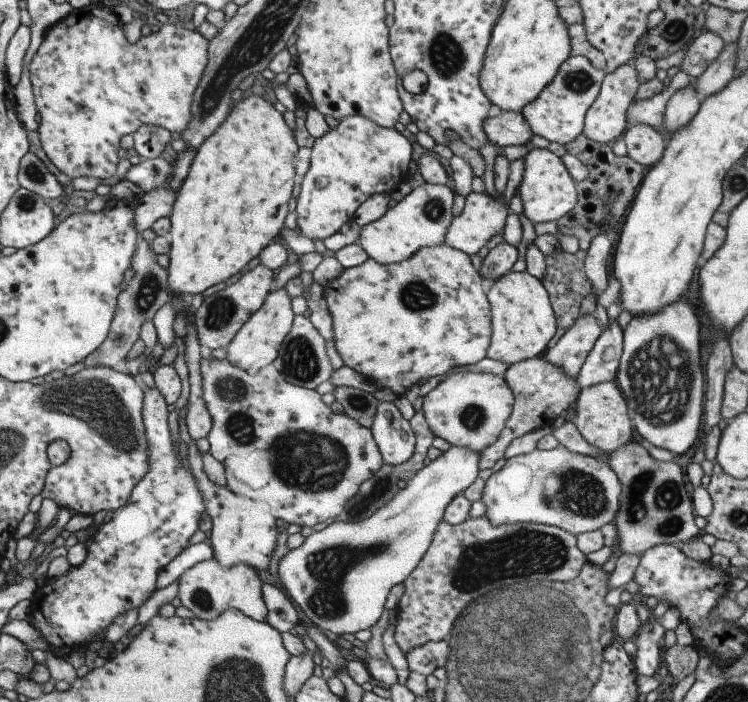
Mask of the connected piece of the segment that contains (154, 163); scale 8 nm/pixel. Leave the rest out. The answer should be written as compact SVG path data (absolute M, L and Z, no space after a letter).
M156 157L132 165L126 172L125 179L140 186L144 192L148 192L166 186L171 178L172 171L171 162Z

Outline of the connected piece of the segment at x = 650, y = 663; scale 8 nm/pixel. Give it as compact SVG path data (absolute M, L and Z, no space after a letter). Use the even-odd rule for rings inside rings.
M656 618L649 620L641 626L639 634L634 642L638 647L638 652L634 657L637 674L657 677L660 665L660 648L665 635L665 628L660 625Z

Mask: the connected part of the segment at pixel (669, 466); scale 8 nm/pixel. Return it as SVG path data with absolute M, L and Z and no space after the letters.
M638 437L628 441L624 446L610 451L607 454L606 462L611 469L618 475L622 483L622 492L620 506L614 522L618 529L618 544L624 553L643 553L649 548L659 544L673 545L676 542L683 544L697 538L700 532L698 526L694 523L696 518L693 502L680 466L674 461L659 461L654 459L646 448L646 443Z

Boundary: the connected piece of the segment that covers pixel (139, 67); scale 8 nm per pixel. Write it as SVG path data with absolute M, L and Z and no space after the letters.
M92 3L81 9L75 9L66 18L50 27L44 35L42 44L38 47L36 54L30 59L28 72L31 87L35 98L37 113L40 114L40 123L37 128L38 138L46 156L50 162L68 176L74 177L94 177L100 180L112 178L116 175L116 167L119 162L118 150L121 147L121 140L124 135L131 135L142 125L158 125L168 129L170 132L182 132L191 119L191 104L195 90L200 82L202 73L205 71L208 62L208 43L198 31L189 30L180 25L156 25L153 32L146 37L140 37L135 43L131 44L123 32L123 23L116 17L112 9Z

